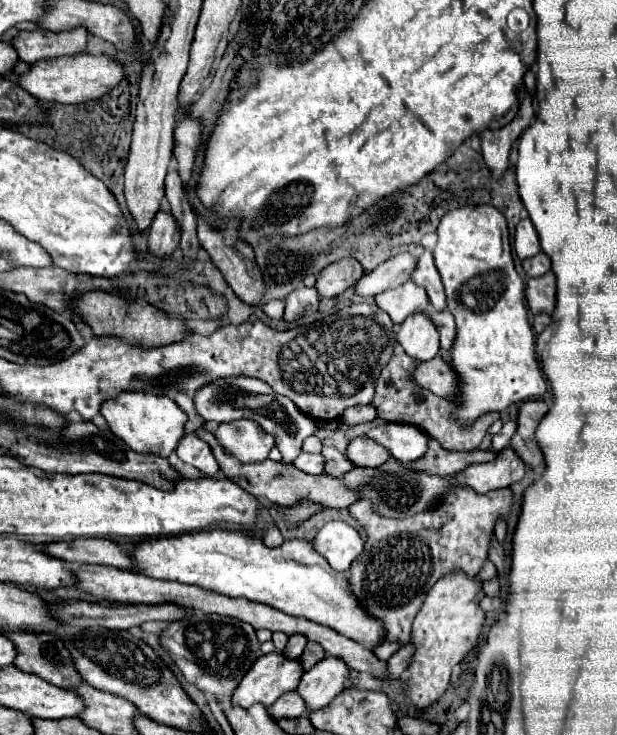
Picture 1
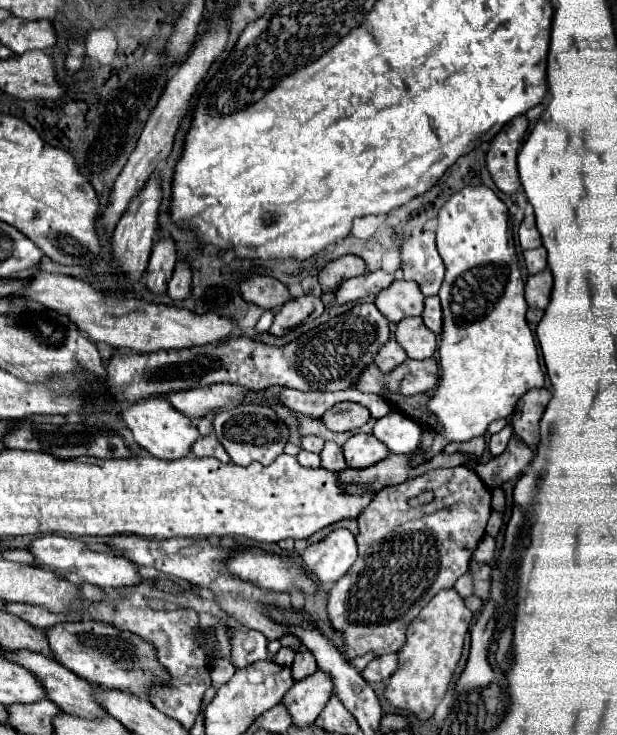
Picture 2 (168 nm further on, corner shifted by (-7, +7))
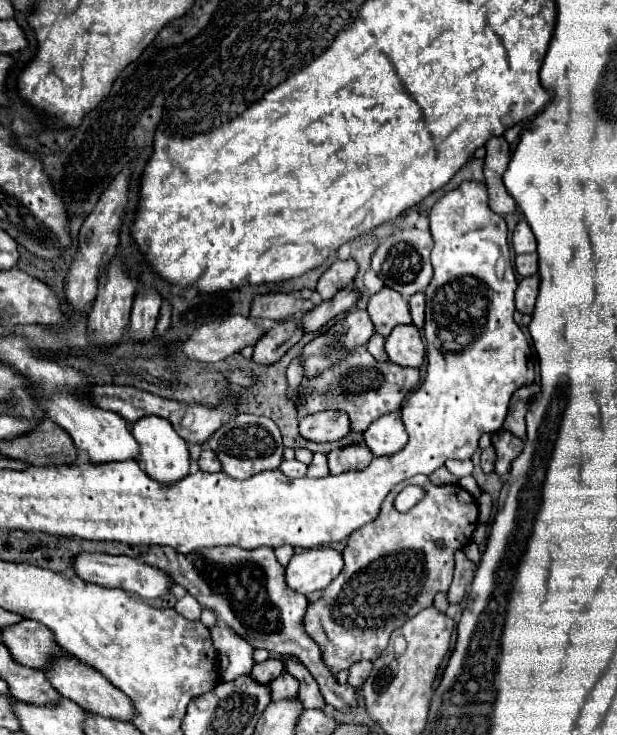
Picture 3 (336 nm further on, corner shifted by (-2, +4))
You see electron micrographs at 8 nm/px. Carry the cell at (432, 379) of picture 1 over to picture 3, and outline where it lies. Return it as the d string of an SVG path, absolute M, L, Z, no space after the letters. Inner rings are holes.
M356 347L334 367L326 369L318 379L304 379L302 391L296 393L296 409L308 415L318 411L346 411L350 419L350 431L362 433L380 415L394 413L402 407L406 395L420 383L420 371L410 367L396 367L390 361L376 361L366 347Z

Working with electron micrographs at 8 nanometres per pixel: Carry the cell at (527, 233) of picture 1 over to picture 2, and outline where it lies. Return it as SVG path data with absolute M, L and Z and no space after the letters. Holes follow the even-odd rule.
M533 214L525 216L521 226L519 226L519 244L521 244L523 250L531 250L531 248L541 246L541 234L535 226L535 216Z

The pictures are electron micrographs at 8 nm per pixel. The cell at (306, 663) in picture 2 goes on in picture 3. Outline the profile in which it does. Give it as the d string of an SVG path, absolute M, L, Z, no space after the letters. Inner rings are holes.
M286 671L274 679L270 685L270 699L272 701L282 701L282 699L294 699L298 695L298 681L292 679Z

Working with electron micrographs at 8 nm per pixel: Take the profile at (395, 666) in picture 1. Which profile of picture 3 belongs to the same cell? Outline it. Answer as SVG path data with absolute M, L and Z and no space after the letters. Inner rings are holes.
M358 661L358 663L354 663L354 665L348 669L348 683L350 683L352 687L356 687L356 689L362 687L362 683L366 681L370 669L372 669L372 663L370 663L370 661Z

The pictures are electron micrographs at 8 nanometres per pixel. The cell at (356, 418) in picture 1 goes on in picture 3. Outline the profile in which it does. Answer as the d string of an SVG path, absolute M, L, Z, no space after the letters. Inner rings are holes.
M322 411L300 419L298 429L300 435L308 441L328 443L346 437L350 433L350 423L344 411L336 411L336 419L334 419L334 411Z

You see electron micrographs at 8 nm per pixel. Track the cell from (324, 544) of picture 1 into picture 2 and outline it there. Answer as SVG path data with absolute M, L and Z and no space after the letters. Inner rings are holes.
M347 528L333 530L321 542L305 548L303 562L305 568L319 580L337 582L357 560L357 540Z

